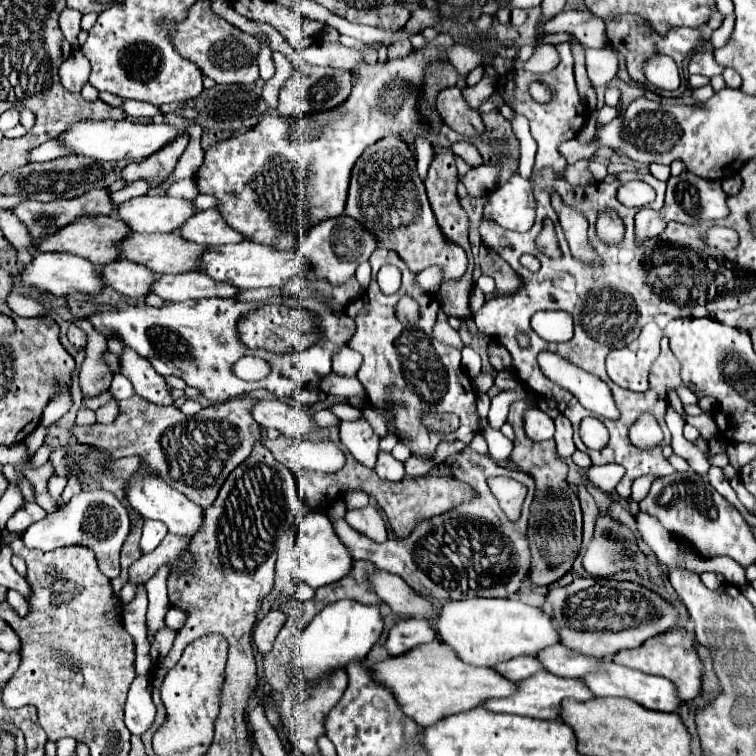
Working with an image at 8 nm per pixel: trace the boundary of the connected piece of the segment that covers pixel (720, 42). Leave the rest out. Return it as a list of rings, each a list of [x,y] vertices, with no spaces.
[[[730,14],[730,16],[724,16],[722,26],[718,30],[714,30],[712,36],[710,36],[710,42],[714,44],[714,48],[722,48],[728,42],[732,30],[734,30],[734,16]]]

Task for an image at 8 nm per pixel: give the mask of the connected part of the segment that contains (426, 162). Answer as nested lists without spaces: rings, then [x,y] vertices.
[[[417,136],[414,140],[417,158],[416,168],[422,181],[425,180],[428,168],[433,160],[434,151],[433,147],[428,140],[425,140],[422,136]]]

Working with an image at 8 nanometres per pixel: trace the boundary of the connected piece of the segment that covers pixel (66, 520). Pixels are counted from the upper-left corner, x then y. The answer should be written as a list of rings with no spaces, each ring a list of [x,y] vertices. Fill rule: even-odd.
[[[86,488],[74,498],[70,498],[68,504],[58,504],[58,508],[54,512],[48,512],[44,520],[28,526],[22,536],[22,542],[28,548],[40,550],[56,550],[62,546],[88,546],[96,554],[100,572],[104,572],[110,580],[114,580],[120,576],[120,548],[128,532],[130,522],[124,504],[108,490]]]

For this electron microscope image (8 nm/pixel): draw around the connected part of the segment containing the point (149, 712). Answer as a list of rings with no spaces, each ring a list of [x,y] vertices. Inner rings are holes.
[[[138,676],[128,692],[128,700],[126,700],[126,726],[132,734],[140,736],[144,734],[150,724],[154,722],[154,714],[156,714],[156,706],[150,698],[150,678],[148,676]]]

